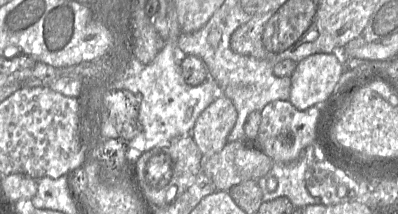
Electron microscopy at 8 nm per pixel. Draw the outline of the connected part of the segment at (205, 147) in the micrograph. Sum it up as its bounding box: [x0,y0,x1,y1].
[192,94,236,156]

